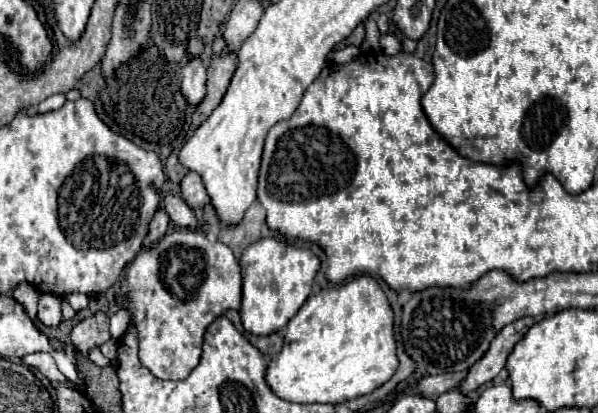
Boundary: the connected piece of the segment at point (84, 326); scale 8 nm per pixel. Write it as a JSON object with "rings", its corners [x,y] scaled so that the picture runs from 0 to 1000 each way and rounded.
{"rings":[[[161,755],[157,765],[140,770],[124,789],[117,823],[140,862],[147,862],[151,843],[171,838],[177,823],[184,823],[181,789],[184,789],[184,770],[174,755]]]}

